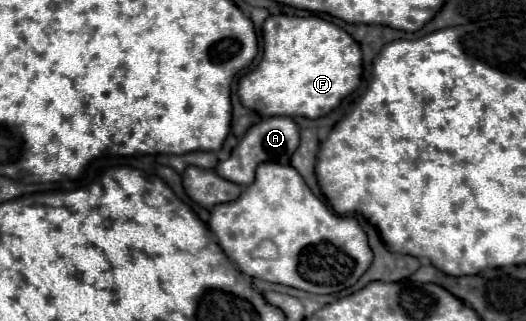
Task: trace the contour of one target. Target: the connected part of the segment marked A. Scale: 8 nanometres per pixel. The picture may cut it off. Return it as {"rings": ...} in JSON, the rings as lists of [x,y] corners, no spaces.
{"rings":[[[264,118],[262,122],[254,124],[246,132],[246,136],[240,140],[240,144],[232,150],[232,156],[224,162],[218,162],[214,170],[218,176],[222,176],[234,184],[248,186],[250,182],[254,182],[254,170],[258,168],[258,164],[262,164],[262,162],[290,164],[290,158],[296,152],[298,144],[300,144],[300,130],[292,118]]]}

